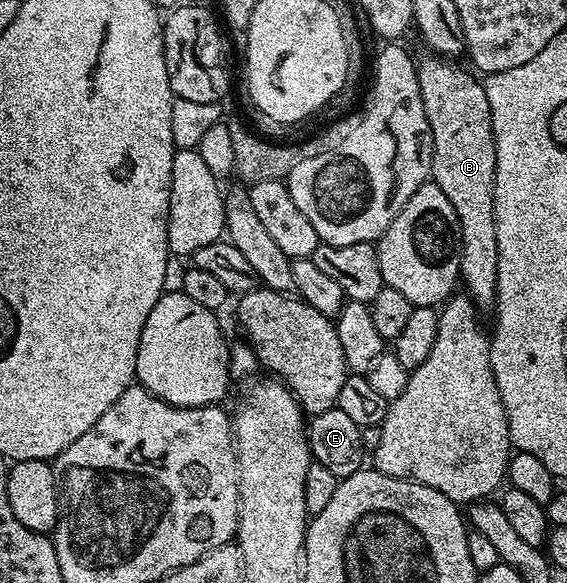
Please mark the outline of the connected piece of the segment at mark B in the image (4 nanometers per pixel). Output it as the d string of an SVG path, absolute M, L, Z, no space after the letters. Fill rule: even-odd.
M427 55L416 61L416 74L418 75L418 87L422 91L422 107L426 107L426 119L430 123L432 132L432 176L431 180L450 199L450 204L454 206L454 215L458 215L460 224L460 281L465 285L467 296L471 297L477 310L491 310L496 303L496 284L498 283L498 231L496 230L496 220L494 219L494 179L496 178L496 140L492 130L492 116L490 115L490 99L486 99L486 91L479 80L475 81L471 77L473 74L467 68L456 65L455 60L445 59L439 55Z

